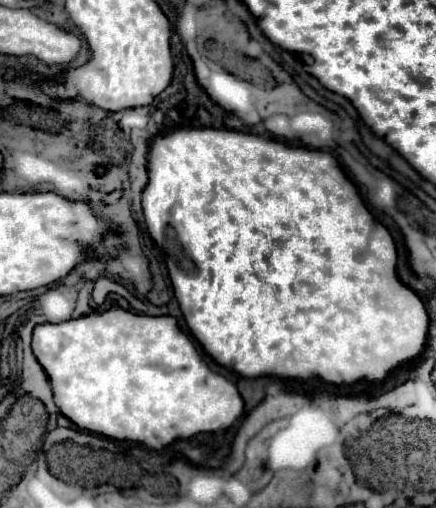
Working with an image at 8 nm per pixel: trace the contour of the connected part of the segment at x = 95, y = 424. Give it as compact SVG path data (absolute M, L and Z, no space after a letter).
M116 301L106 311L94 311L62 323L36 325L32 353L48 375L60 413L76 427L112 439L138 441L150 449L162 449L174 439L186 439L196 433L222 433L244 409L238 389L204 363L192 341L178 329L174 317L138 315L122 309Z

